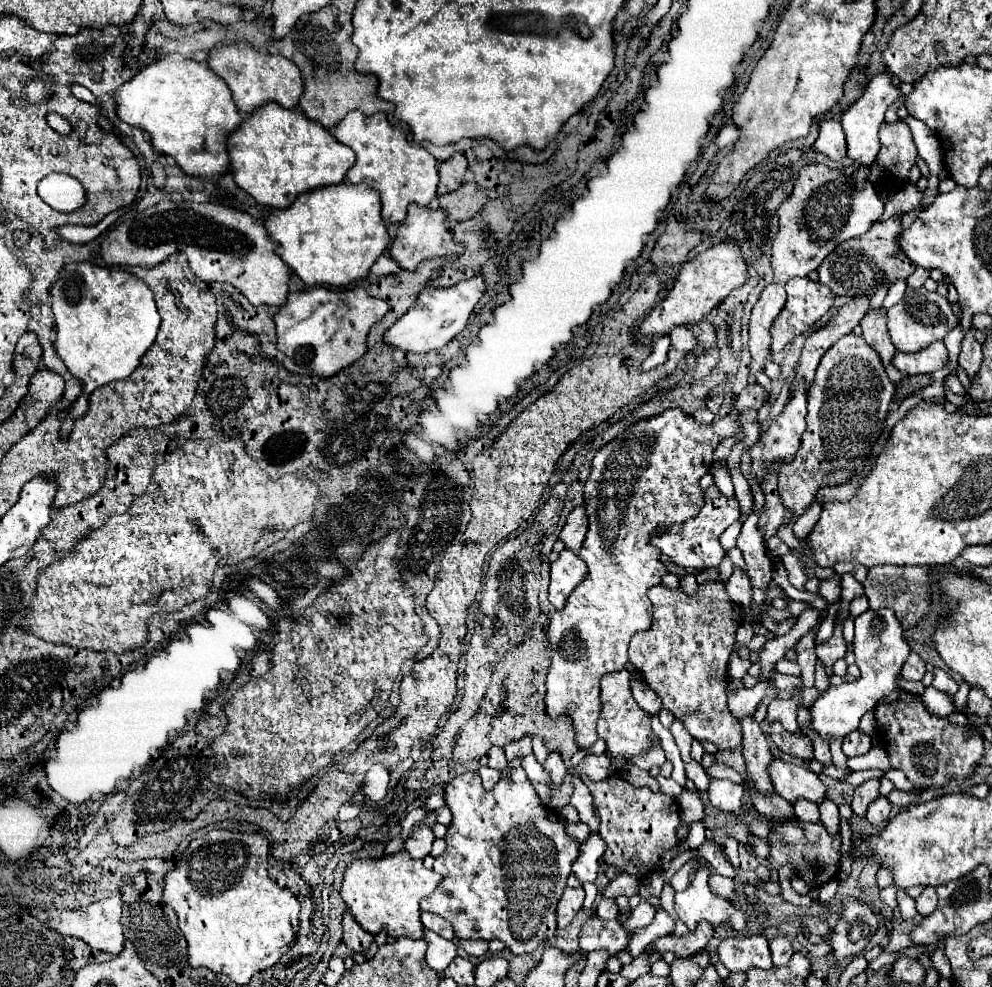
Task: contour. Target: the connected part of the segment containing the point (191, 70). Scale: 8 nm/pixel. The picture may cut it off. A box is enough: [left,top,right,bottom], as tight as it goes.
[114,54,244,182]

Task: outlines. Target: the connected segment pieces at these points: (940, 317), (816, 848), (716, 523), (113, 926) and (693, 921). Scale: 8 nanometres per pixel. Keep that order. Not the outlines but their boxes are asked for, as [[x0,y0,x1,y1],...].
[[888,286,958,354],[760,816,840,888],[650,486,740,570],[46,894,124,954],[674,866,748,932]]

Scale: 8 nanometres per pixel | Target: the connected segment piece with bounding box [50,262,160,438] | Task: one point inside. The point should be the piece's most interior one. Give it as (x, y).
(106, 319)

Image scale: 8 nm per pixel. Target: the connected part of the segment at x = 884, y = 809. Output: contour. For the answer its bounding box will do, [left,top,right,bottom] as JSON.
[866,796,890,826]

